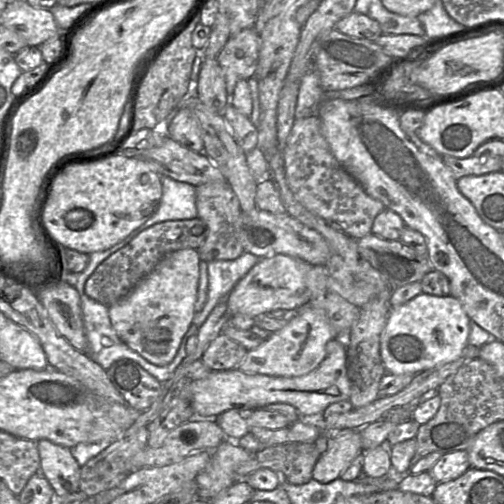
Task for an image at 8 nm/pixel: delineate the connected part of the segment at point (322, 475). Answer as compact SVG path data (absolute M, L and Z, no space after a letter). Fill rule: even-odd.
M346 428L329 433L327 449L318 458L312 474L321 483L339 478L363 452L360 428Z

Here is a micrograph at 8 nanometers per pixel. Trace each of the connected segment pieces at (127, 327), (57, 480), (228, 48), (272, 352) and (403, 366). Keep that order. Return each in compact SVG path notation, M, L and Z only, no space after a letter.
M196 249L171 252L125 298L108 306L110 322L119 338L152 364L168 365L192 324L200 261Z
M47 439L36 441L39 456L39 473L47 479L56 497L65 497L79 491L80 457L76 451Z
M254 27L231 35L217 56L224 73L229 98L240 80L248 80L255 75L260 48L260 37Z
M306 306L279 331L273 332L255 349L249 350L237 369L249 374L294 377L317 368L326 356L327 343L335 339L335 329L322 309Z
M422 292L392 308L380 337L380 355L387 373L418 374L460 358L469 343L471 319L453 295L437 296Z

